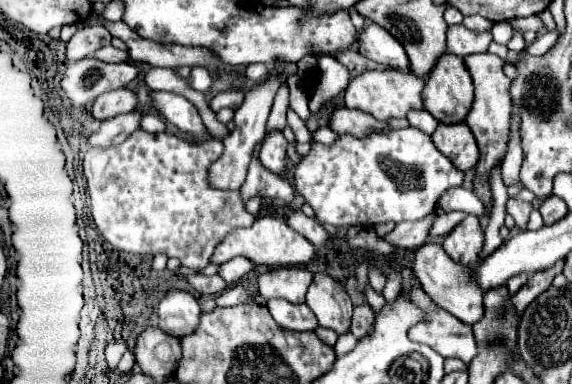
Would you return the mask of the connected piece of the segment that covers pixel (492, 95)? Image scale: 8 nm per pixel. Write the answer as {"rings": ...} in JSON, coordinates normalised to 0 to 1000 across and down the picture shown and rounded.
{"rings":[[[827,138],[827,143],[813,143],[809,148],[813,174],[823,190],[827,221],[830,221],[830,263],[827,279],[813,310],[813,320],[820,326],[823,346],[834,362],[841,409],[834,424],[834,461],[830,461],[830,482],[827,497],[830,508],[851,534],[858,539],[858,492],[855,492],[855,445],[865,435],[865,424],[872,414],[879,414],[883,393],[886,393],[886,367],[890,367],[890,315],[893,315],[893,253],[890,253],[890,221],[893,206],[879,190],[879,169],[883,159],[862,138]]]}

